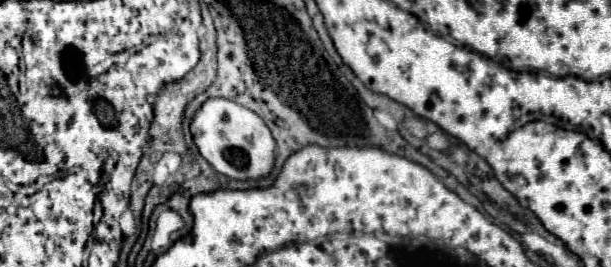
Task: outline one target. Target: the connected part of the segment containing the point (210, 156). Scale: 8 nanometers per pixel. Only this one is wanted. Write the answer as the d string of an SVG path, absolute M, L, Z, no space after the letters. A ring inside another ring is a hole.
M207 99L191 123L193 139L201 155L219 173L237 181L255 181L271 173L275 165L275 141L263 119L227 99Z

